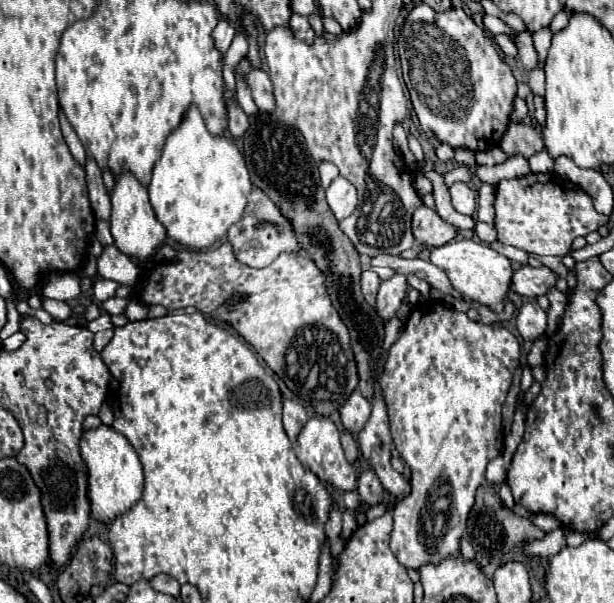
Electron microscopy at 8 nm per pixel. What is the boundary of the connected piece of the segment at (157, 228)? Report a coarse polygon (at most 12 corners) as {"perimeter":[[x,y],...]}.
{"perimeter":[[125,172],[111,194],[115,246],[143,262],[165,240],[147,188]]}

